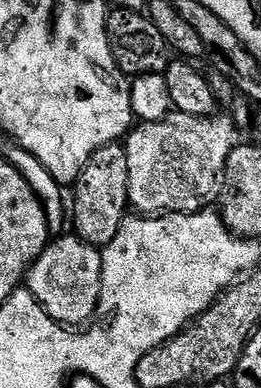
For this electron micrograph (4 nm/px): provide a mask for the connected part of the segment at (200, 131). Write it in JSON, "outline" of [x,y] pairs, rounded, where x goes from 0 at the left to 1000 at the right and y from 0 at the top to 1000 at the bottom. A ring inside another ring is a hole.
{"outline":[[[655,289],[605,314],[548,314],[498,332],[471,374],[487,392],[494,528],[556,557],[747,552],[820,518],[862,454],[870,402],[916,374],[916,327],[889,302],[766,304]]]}

